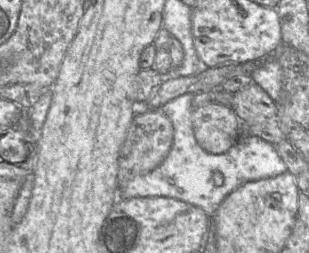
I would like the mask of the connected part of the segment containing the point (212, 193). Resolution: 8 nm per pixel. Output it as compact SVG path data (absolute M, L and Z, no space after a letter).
M196 93L182 94L159 107L173 124L174 138L171 149L165 160L158 167L148 173L136 176L126 186L118 189L118 198L130 199L161 196L174 198L200 207L209 217L212 217L223 200L243 183L274 177L288 171L275 146L258 136L248 135L242 138L239 136L239 140L227 152L222 154L211 154L205 151L196 141L193 130L192 113L194 108L192 100L194 94Z

